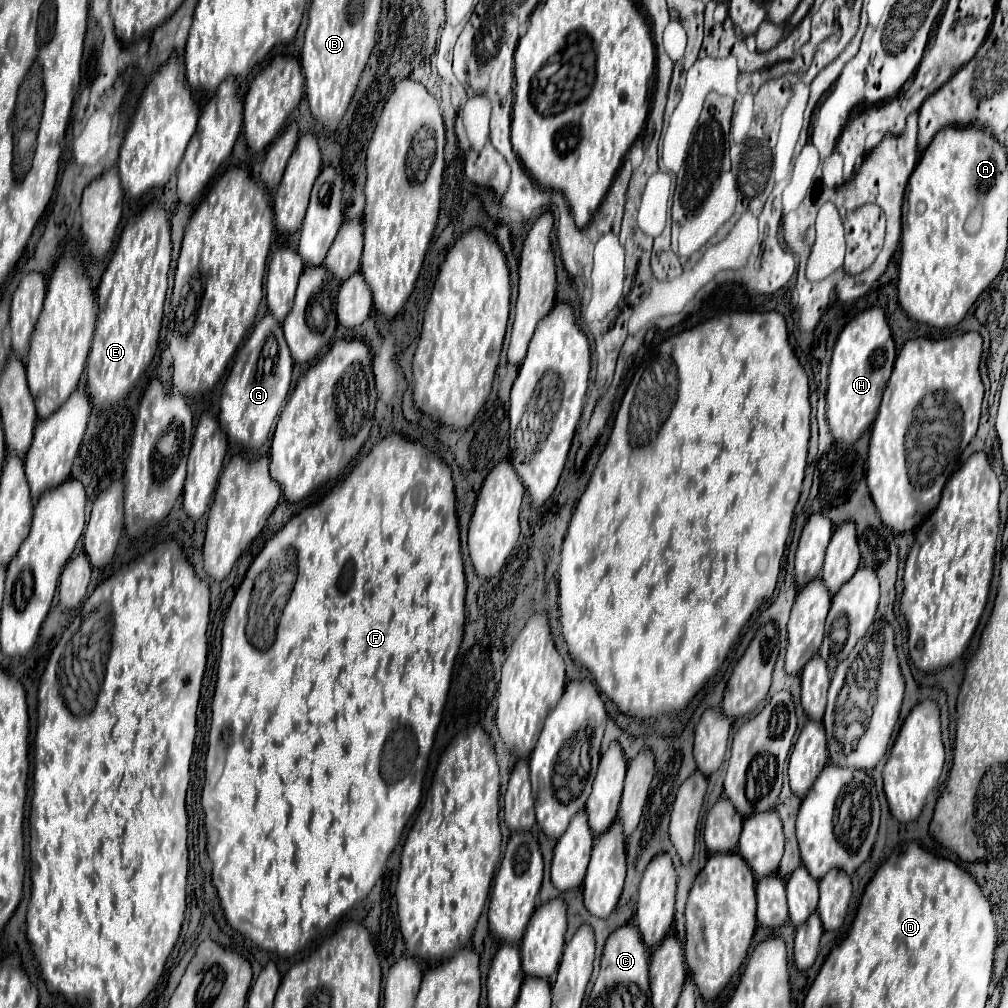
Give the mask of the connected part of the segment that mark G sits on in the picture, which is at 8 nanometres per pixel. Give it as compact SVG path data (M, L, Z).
M265 314L253 326L245 344L239 348L221 392L219 424L227 432L231 442L253 450L261 448L267 442L275 418L279 416L289 392L291 368L293 360L283 338L283 330L271 314Z

